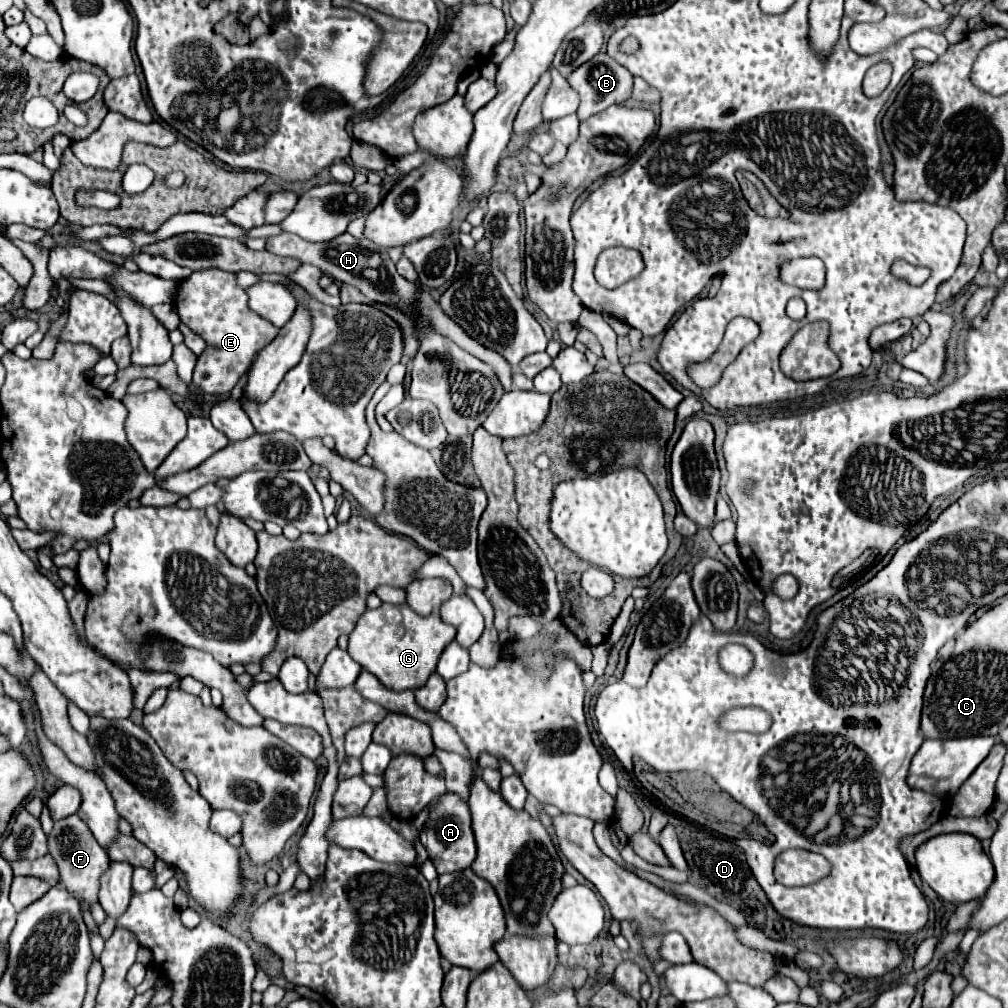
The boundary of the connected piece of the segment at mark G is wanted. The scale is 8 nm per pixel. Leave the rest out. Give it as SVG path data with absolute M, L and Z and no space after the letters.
M383 603L379 609L367 609L357 621L353 633L349 635L349 655L369 673L373 673L387 689L407 691L425 685L443 649L455 639L455 629L445 625L437 611L429 617L421 617L403 605Z

